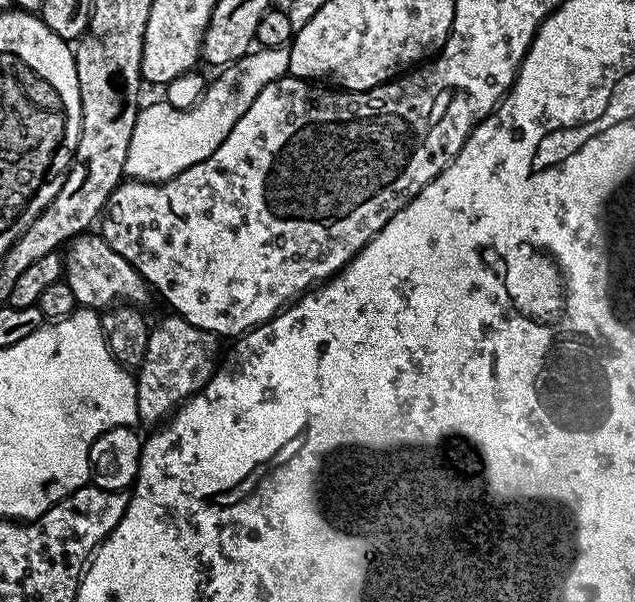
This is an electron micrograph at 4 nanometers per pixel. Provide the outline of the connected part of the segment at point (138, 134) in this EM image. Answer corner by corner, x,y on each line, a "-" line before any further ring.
264,47
251,50
250,54
242,58
236,65
235,71
238,72
234,75
234,87
226,79
218,79
215,83
213,80
207,86
204,97
200,97
200,101
196,105
192,105
192,109
176,109
164,101
150,103
147,107
145,104
136,117
136,125
132,129
132,141
128,141
128,157
124,161
126,175
131,180
140,183
163,183
184,173
184,169
204,161
212,153
216,153
216,149
222,144
224,137
228,137
228,133
232,133
232,125
236,125
236,121
240,121
240,117
246,112
248,105
252,105
252,101
260,93
260,89
264,89
264,85
287,74
287,48

